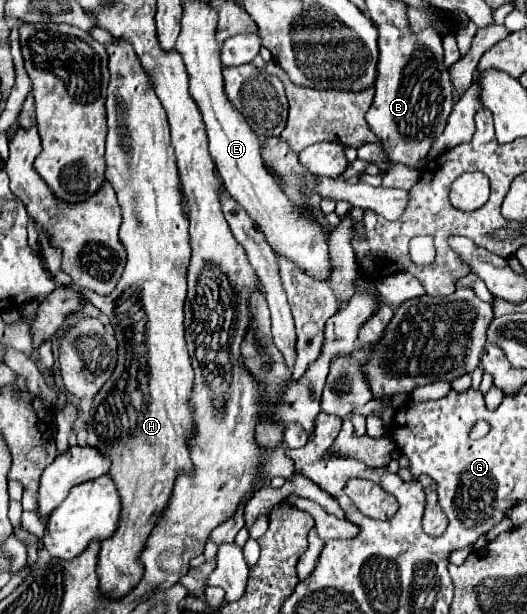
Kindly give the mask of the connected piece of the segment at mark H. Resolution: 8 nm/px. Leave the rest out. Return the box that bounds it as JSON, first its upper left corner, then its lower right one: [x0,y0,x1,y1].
[81,39,193,597]

